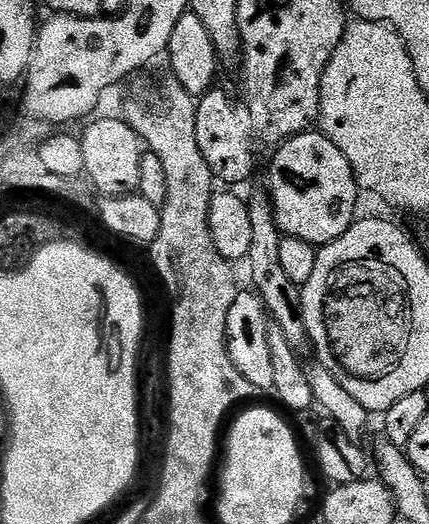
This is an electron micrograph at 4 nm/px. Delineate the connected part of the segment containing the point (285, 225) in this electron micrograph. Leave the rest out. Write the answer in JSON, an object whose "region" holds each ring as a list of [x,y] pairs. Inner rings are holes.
{"region":[[[302,130],[297,134],[299,136],[284,141],[270,160],[270,205],[274,207],[274,218],[283,237],[300,238],[315,246],[330,244],[355,223],[354,207],[358,204],[360,189],[348,158],[340,154],[340,146],[336,146],[336,142],[332,142],[321,130]]]}

